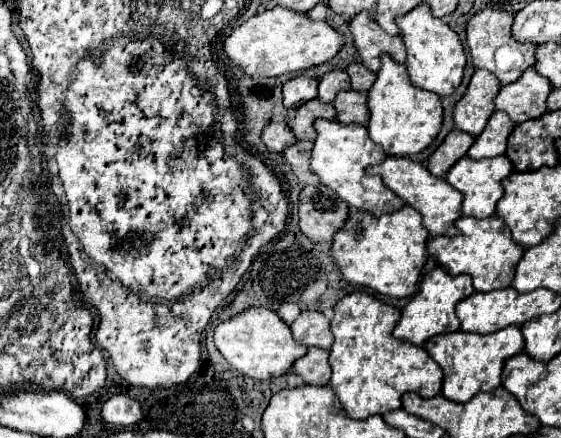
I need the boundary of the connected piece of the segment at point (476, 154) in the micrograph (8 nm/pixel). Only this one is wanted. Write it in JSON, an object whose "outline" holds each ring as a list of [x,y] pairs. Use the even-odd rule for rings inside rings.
{"outline":[[[494,112],[492,118],[488,120],[484,132],[476,138],[474,146],[468,150],[468,156],[480,160],[480,158],[494,158],[502,156],[506,152],[508,136],[516,128],[516,122],[508,118],[504,112]]]}

